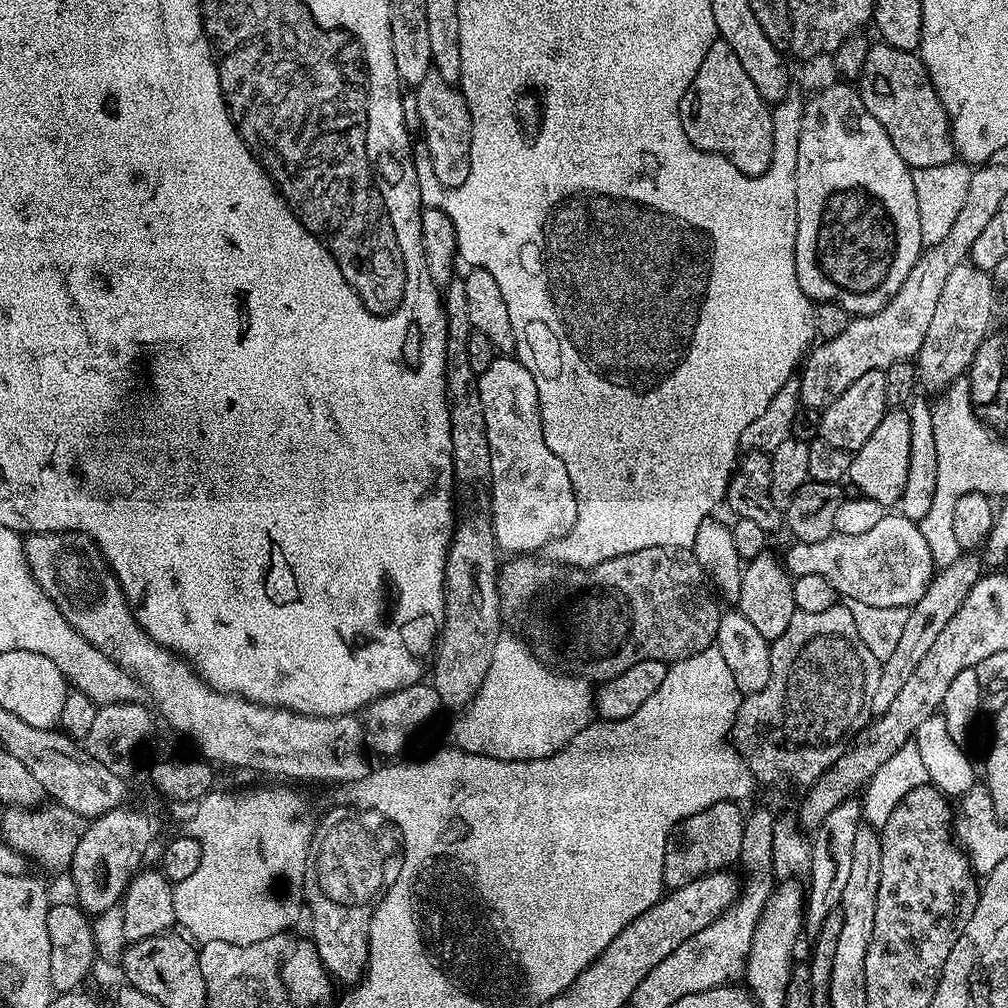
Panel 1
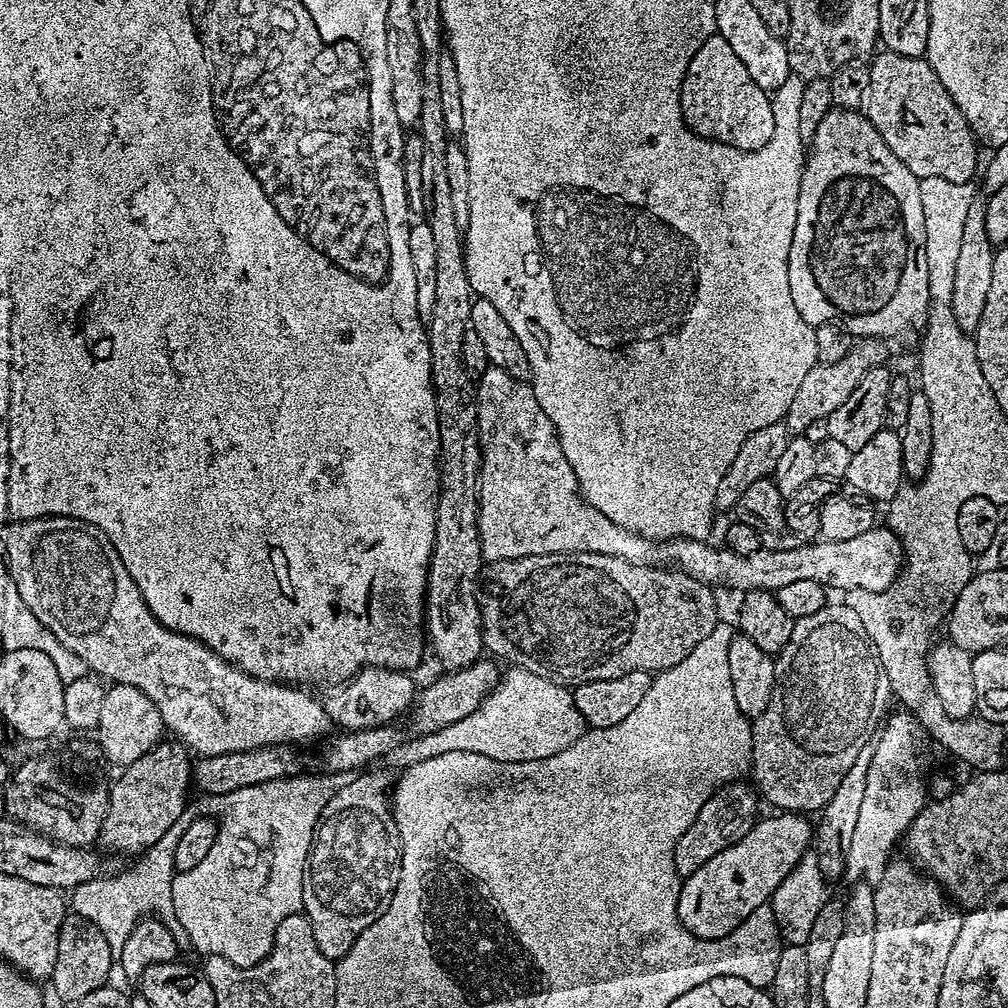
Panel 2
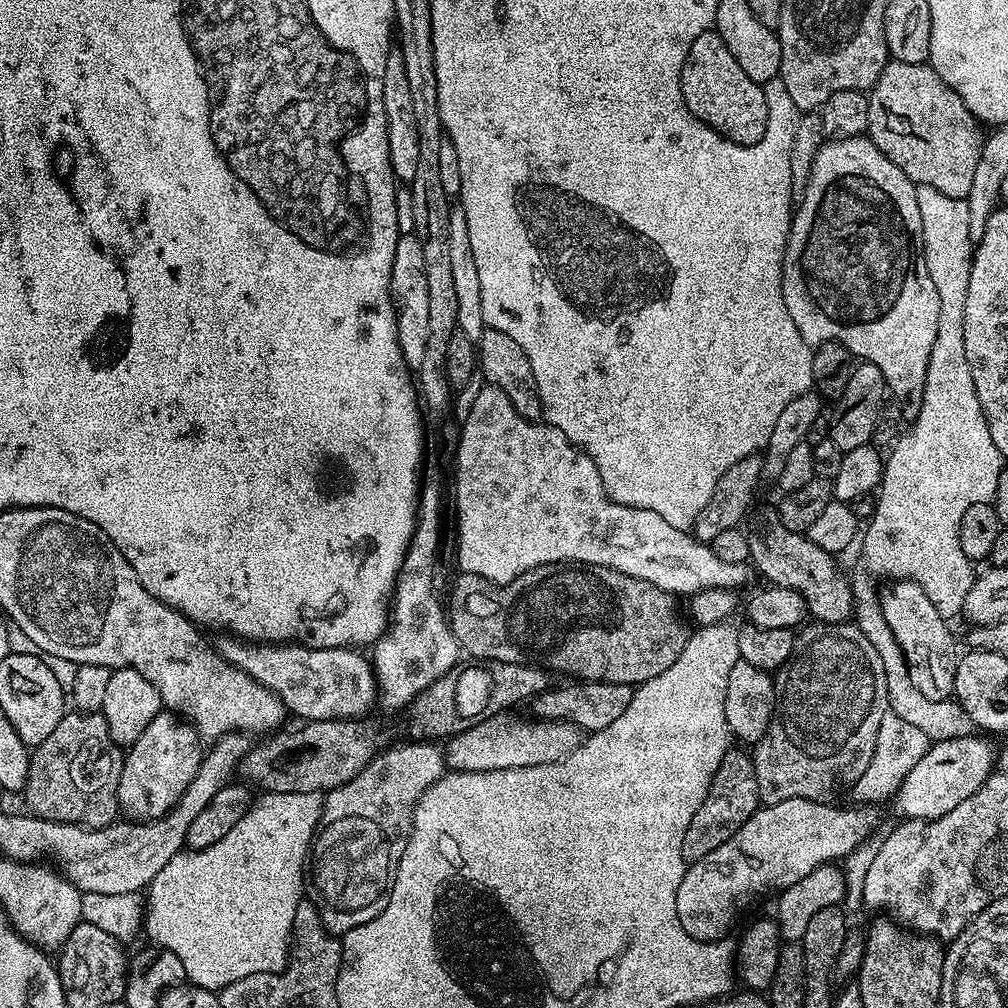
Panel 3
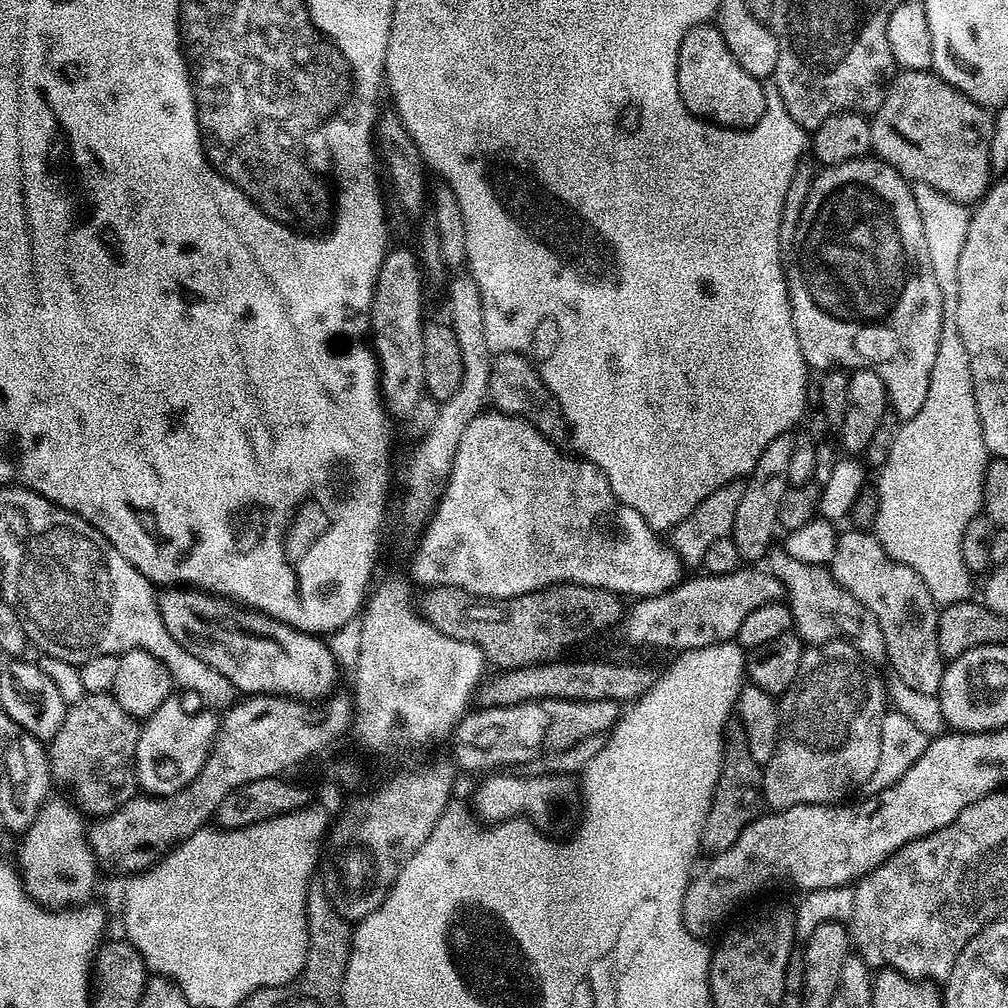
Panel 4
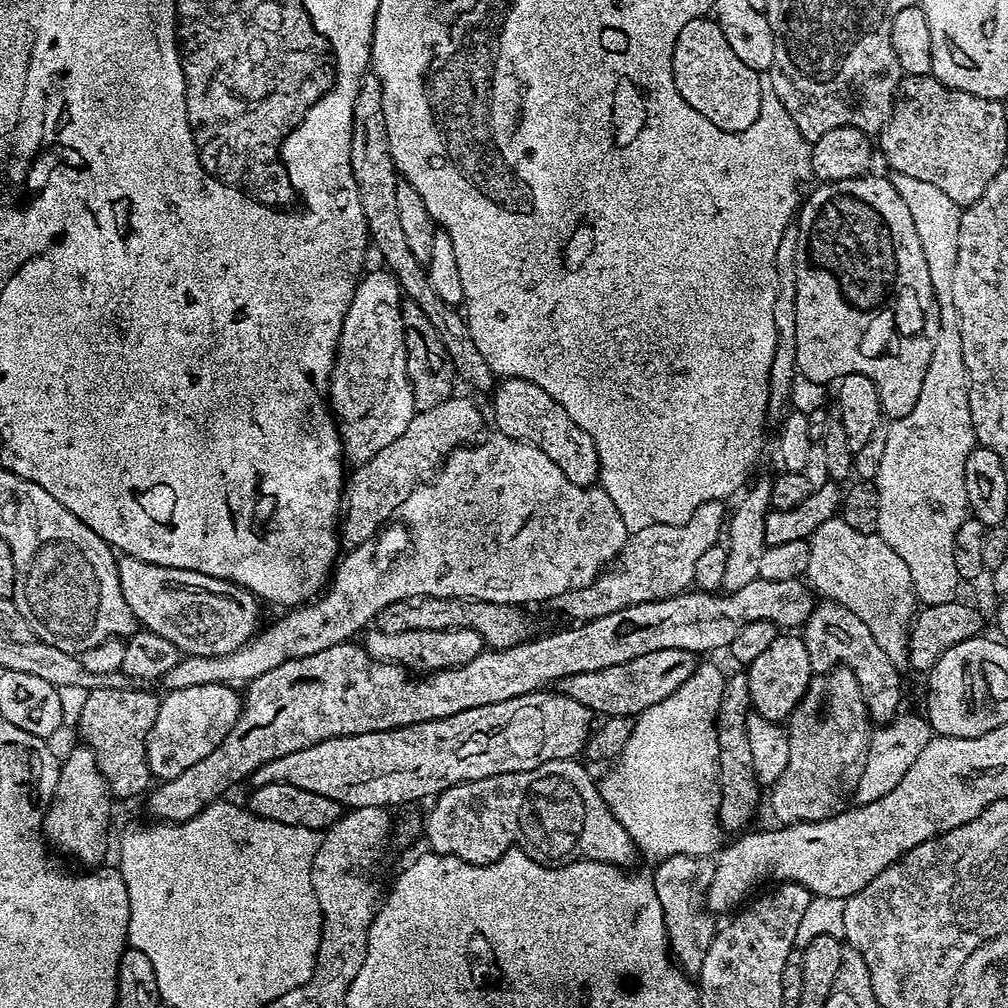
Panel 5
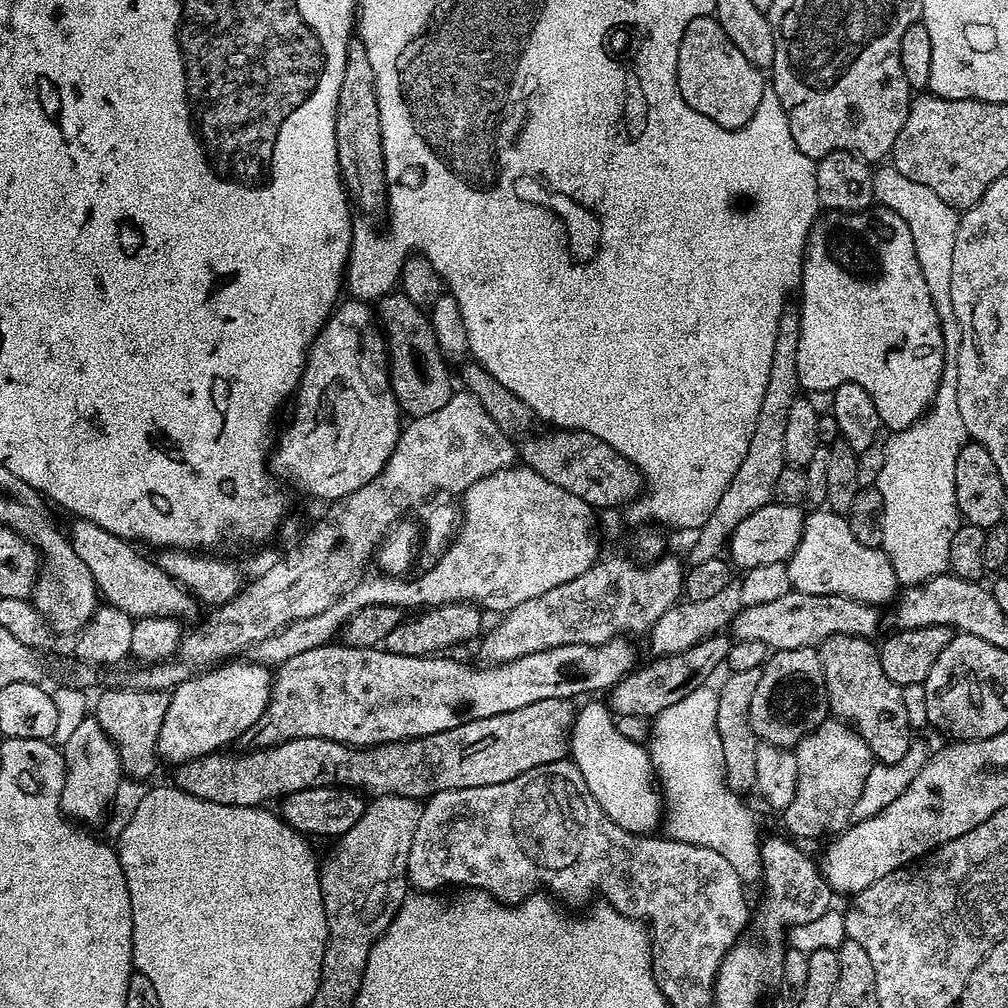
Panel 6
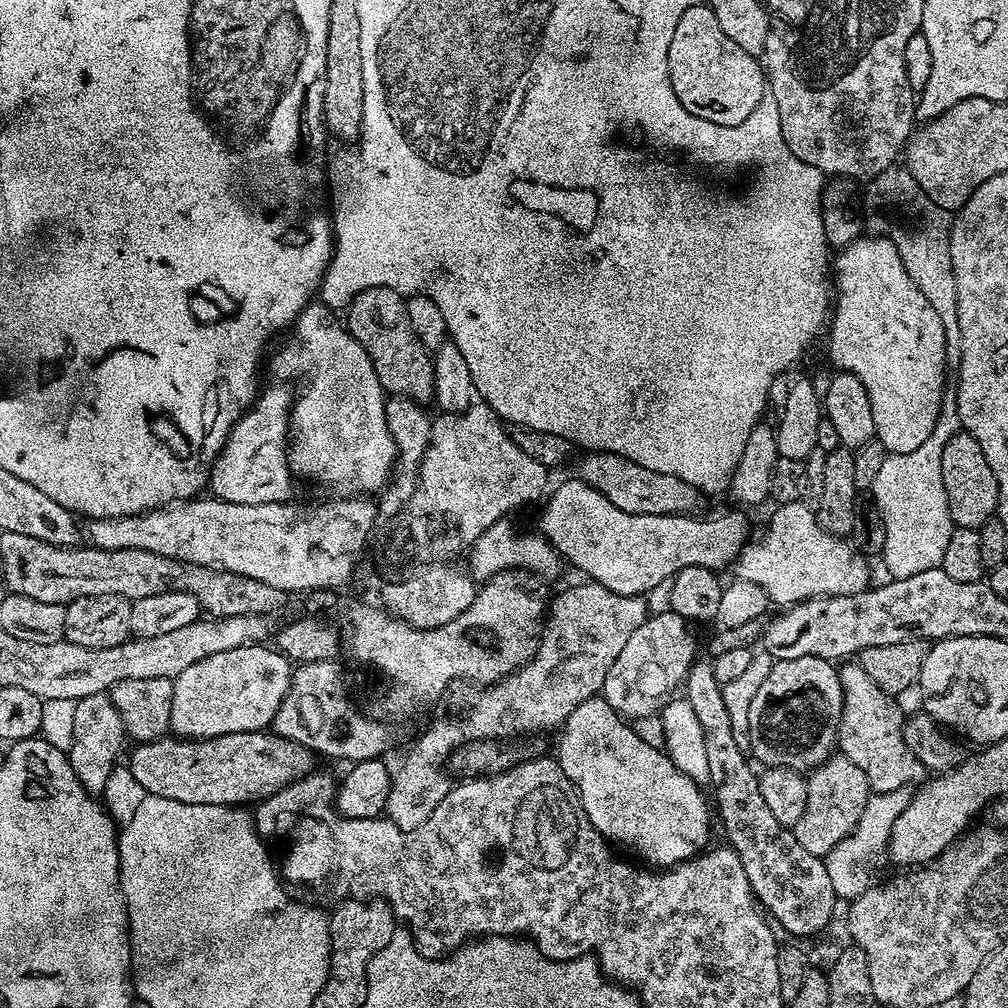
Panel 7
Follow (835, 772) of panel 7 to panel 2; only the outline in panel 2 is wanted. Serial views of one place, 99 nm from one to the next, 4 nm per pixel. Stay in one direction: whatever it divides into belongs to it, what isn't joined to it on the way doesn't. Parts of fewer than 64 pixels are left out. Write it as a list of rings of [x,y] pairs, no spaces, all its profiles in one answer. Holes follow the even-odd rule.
[[[843,602],[825,603],[818,614],[799,617],[792,625],[790,642],[786,642],[786,646],[775,657],[775,662],[776,685],[770,706],[766,706],[766,710],[762,710],[762,714],[755,717],[751,725],[750,776],[753,776],[751,779],[755,791],[762,797],[763,803],[765,800],[773,804],[776,807],[773,809],[816,814],[833,797],[842,778],[854,765],[859,751],[864,744],[869,743],[874,729],[885,719],[884,707],[890,701],[888,679],[866,634],[866,626],[862,626],[858,614],[854,614],[854,610],[850,610]]]

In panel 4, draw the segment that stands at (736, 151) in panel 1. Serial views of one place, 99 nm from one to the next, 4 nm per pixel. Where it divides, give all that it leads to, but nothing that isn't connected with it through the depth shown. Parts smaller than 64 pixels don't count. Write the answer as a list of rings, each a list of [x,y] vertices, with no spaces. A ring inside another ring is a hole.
[[[698,22],[680,38],[678,90],[682,94],[682,102],[686,102],[692,113],[722,128],[750,129],[768,108],[765,85],[738,66],[738,58],[730,54],[726,38],[722,38],[712,22]]]

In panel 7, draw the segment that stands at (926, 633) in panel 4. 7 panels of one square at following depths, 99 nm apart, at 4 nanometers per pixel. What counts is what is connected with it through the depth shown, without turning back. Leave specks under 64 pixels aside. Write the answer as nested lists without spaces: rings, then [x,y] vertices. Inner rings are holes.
[[[804,500],[779,505],[764,533],[745,544],[734,565],[735,579],[762,586],[773,605],[791,606],[814,596],[852,596],[870,584],[869,561],[847,539],[825,532],[817,513],[806,505]]]

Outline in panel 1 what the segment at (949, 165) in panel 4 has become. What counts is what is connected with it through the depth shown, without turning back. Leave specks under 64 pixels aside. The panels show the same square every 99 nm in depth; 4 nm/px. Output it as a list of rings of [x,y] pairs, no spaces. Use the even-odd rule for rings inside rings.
[[[883,42],[871,45],[866,54],[866,64],[862,66],[858,77],[858,91],[866,110],[882,122],[882,130],[894,142],[894,150],[905,160],[909,168],[915,170],[926,166],[942,166],[956,156],[956,147],[952,144],[952,134],[948,123],[948,115],[930,82],[928,67],[916,52],[898,50]]]

